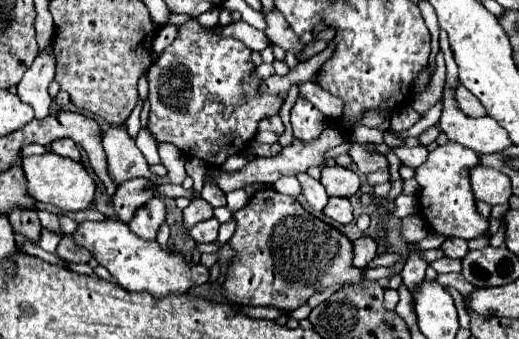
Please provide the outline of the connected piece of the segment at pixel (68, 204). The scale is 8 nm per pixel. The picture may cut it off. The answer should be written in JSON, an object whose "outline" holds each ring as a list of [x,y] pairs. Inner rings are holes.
{"outline":[[[44,153],[44,155],[24,157],[22,169],[28,179],[30,195],[40,203],[52,203],[60,207],[62,211],[80,211],[80,209],[86,209],[94,201],[96,187],[82,163],[76,163],[66,157],[58,157],[54,153]]]}

